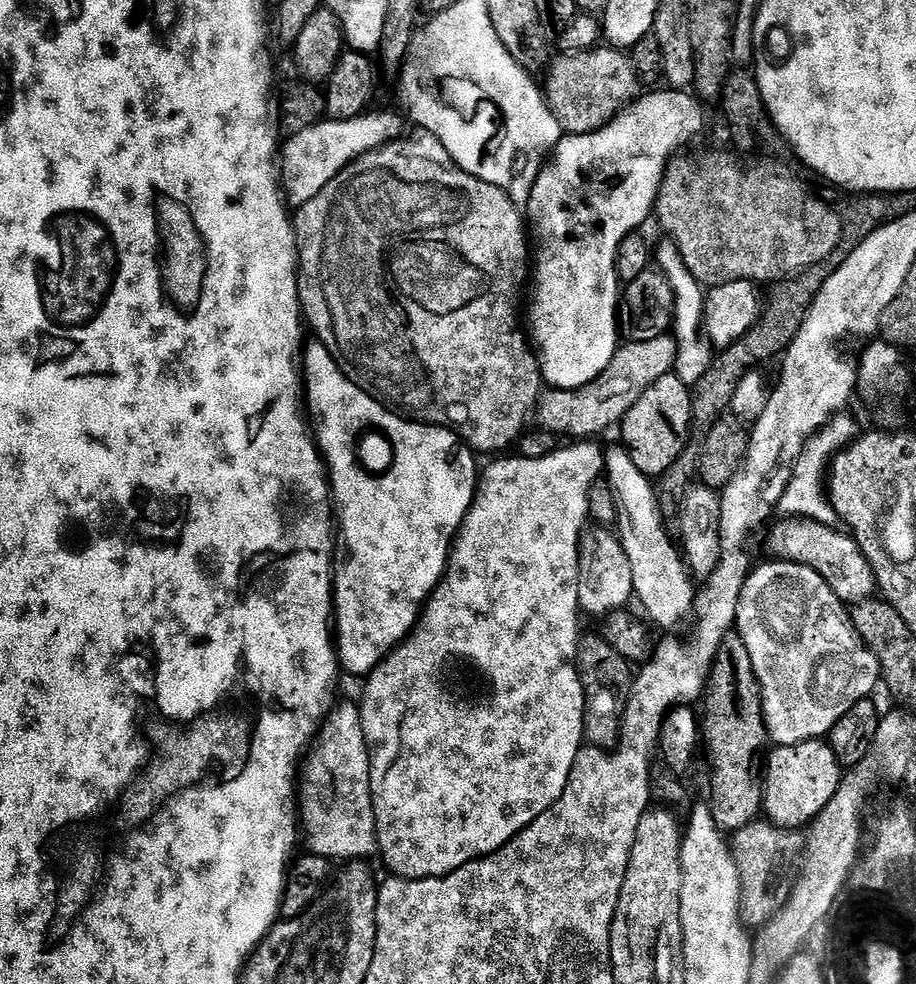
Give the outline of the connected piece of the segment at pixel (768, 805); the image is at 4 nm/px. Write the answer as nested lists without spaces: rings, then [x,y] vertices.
[[[823,739],[803,740],[796,745],[775,745],[764,762],[764,786],[760,788],[769,823],[787,832],[807,827],[839,788],[842,769],[838,763],[831,745]]]

